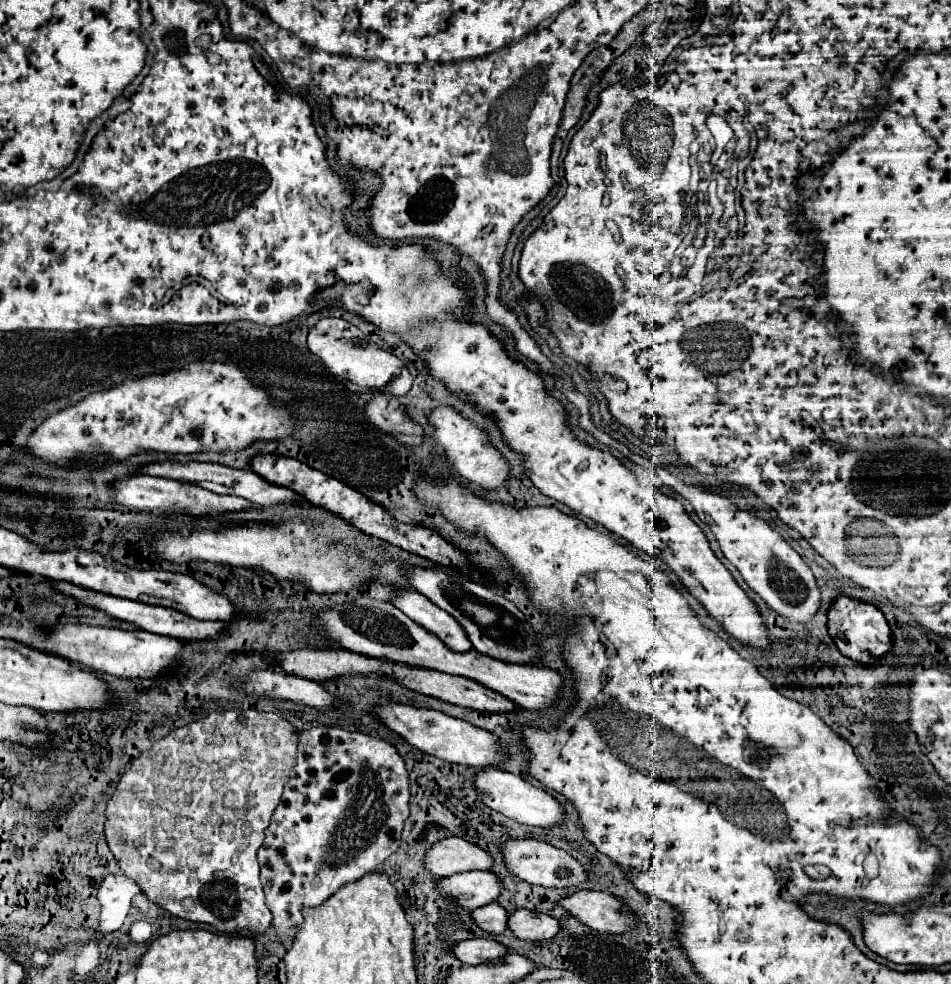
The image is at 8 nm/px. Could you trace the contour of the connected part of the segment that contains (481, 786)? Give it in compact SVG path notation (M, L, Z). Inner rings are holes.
M484 769L484 771L480 771L476 775L476 789L478 789L482 801L490 809L494 809L494 811L518 821L518 823L548 829L548 827L564 825L564 821L566 821L564 807L548 791L526 783L522 777L512 775L508 771L502 771L502 769Z

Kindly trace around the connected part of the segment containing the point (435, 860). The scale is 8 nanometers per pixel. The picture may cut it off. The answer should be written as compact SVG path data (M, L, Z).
M446 837L428 851L426 869L438 877L450 877L464 871L490 871L494 861L488 851L462 837Z

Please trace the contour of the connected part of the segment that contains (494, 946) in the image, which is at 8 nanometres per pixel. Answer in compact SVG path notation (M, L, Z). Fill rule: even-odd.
M470 939L462 941L454 947L454 955L464 963L464 965L482 965L486 961L494 959L504 959L510 951L492 939Z

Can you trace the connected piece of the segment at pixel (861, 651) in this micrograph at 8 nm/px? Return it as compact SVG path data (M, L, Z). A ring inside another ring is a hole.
M840 595L828 611L828 633L842 655L862 665L872 665L876 659L884 657L892 649L892 631L884 615L874 605L844 595Z

